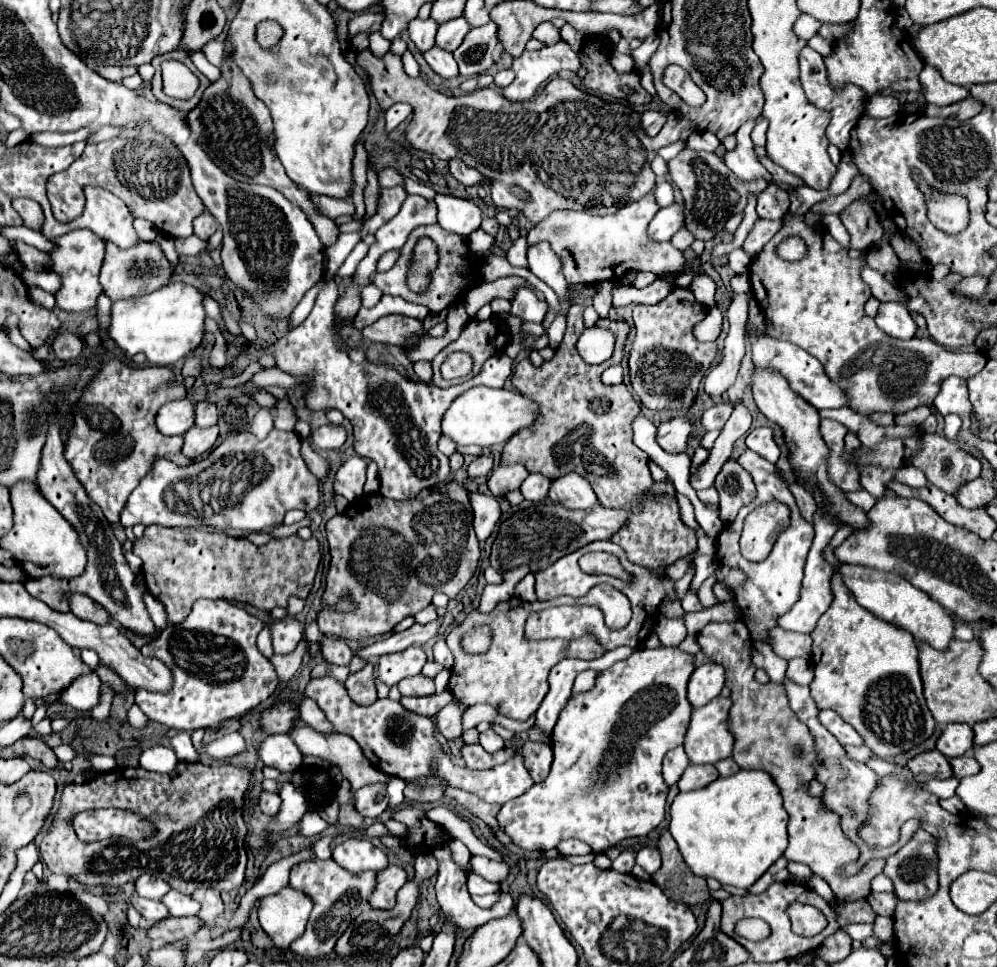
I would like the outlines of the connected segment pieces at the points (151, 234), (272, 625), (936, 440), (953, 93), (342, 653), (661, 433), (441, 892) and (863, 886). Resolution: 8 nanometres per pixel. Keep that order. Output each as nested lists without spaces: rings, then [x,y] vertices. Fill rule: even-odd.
[[[136,218],[134,220],[134,228],[136,228],[136,232],[138,232],[138,236],[142,240],[154,240],[156,234],[158,234],[158,230],[148,220],[144,220],[144,218]]]
[[[285,617],[282,620],[272,620],[268,622],[270,634],[272,634],[272,646],[276,654],[288,654],[296,648],[296,644],[302,638],[302,624],[296,618]]]
[[[922,434],[922,446],[912,456],[912,466],[920,468],[930,484],[948,494],[958,488],[958,474],[980,474],[978,458],[938,434]]]
[[[924,66],[924,70],[920,72],[920,84],[922,84],[922,94],[926,98],[928,104],[936,104],[936,106],[950,106],[954,102],[964,100],[970,92],[962,86],[950,84],[946,82],[934,66]]]
[[[322,638],[320,642],[320,652],[324,656],[324,660],[328,660],[330,664],[336,666],[348,666],[352,660],[352,650],[348,648],[348,644],[344,640],[338,638]]]
[[[674,416],[658,426],[658,444],[666,452],[688,452],[692,422],[688,416]]]
[[[446,844],[444,848],[436,848],[436,852],[432,852],[432,856],[438,860],[438,880],[436,880],[436,896],[438,896],[438,902],[442,906],[442,912],[448,920],[452,920],[460,930],[474,930],[482,924],[486,924],[491,919],[496,919],[497,916],[504,916],[504,909],[514,908],[514,901],[511,895],[503,890],[500,890],[500,898],[498,902],[490,909],[478,908],[470,894],[468,894],[468,888],[466,888],[466,872],[452,860],[452,852],[450,852],[450,846]]]
[[[742,620],[736,622],[710,622],[696,636],[704,656],[712,662],[722,664],[726,670],[726,686],[732,690],[732,708],[728,716],[728,728],[734,734],[734,762],[744,770],[762,770],[772,776],[780,794],[784,798],[784,808],[790,814],[788,836],[790,844],[784,852],[784,858],[792,862],[806,864],[824,878],[838,902],[854,902],[870,894],[870,880],[882,872],[884,860],[872,860],[854,876],[842,876],[840,870],[858,860],[858,848],[842,834],[840,816],[828,812],[820,798],[808,794],[808,782],[814,780],[812,760],[816,760],[816,744],[812,744],[812,734],[806,724],[800,724],[792,710],[788,708],[788,694],[778,684],[758,684],[754,680],[756,666],[752,662],[752,638]],[[796,748],[802,748],[804,754],[796,756]]]

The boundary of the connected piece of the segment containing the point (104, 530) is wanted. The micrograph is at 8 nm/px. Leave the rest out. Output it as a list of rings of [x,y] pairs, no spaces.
[[[56,424],[50,426],[48,436],[46,436],[46,446],[42,452],[42,466],[38,470],[38,488],[40,488],[42,496],[52,506],[56,506],[56,510],[76,528],[80,542],[82,542],[86,556],[88,556],[88,568],[84,570],[84,576],[76,576],[76,580],[56,580],[50,576],[28,578],[24,582],[26,590],[34,598],[46,602],[50,608],[60,610],[60,612],[68,610],[68,600],[64,600],[64,592],[84,592],[84,596],[90,596],[92,600],[96,600],[112,616],[112,620],[116,620],[118,624],[132,628],[140,634],[150,636],[156,628],[144,608],[144,602],[142,602],[144,590],[134,586],[134,572],[128,568],[128,562],[122,554],[122,544],[116,540],[106,516],[86,496],[84,488],[80,486],[80,482],[72,474],[72,468],[64,458],[64,442],[60,436],[60,428]]]

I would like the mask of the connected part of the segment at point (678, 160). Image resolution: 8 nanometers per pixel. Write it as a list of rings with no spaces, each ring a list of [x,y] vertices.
[[[684,148],[676,158],[672,158],[672,162],[668,162],[668,176],[672,186],[684,196],[684,228],[704,242],[716,238],[722,232],[726,220],[732,214],[744,210],[748,192],[758,192],[756,182],[738,180],[716,154],[690,148]]]

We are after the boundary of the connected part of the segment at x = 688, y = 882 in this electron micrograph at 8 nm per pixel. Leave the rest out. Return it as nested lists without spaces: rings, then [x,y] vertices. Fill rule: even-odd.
[[[662,832],[658,840],[658,850],[662,856],[662,866],[652,874],[652,880],[662,888],[662,892],[686,906],[694,906],[710,900],[710,888],[706,878],[692,874],[688,864],[682,860],[678,846],[670,832]]]

